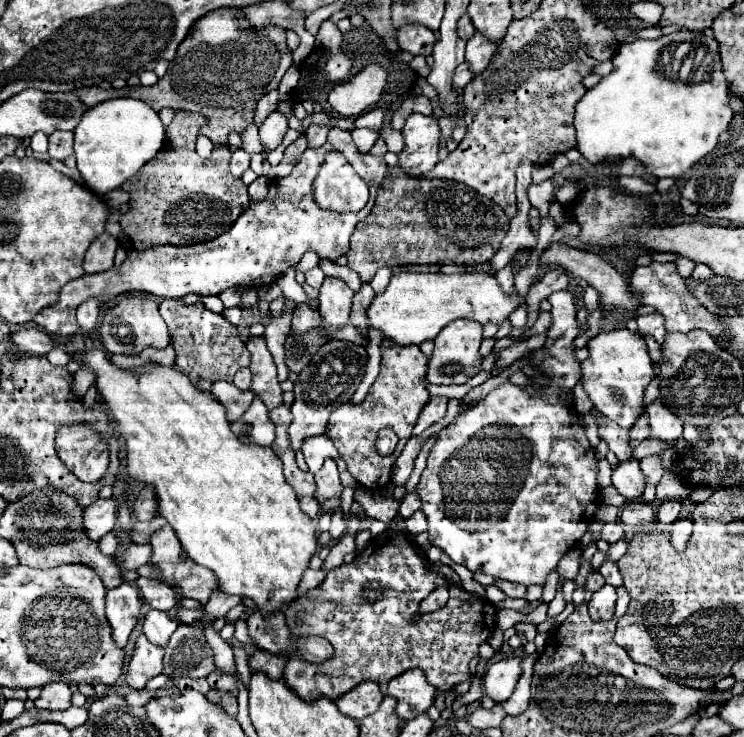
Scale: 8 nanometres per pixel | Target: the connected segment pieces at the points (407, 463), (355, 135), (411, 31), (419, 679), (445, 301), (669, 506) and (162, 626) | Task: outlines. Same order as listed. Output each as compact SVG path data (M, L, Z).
M434 425L434 427L430 427L426 433L408 439L402 455L396 459L394 469L392 469L392 481L394 481L394 485L404 485L404 483L408 481L408 477L410 477L410 473L412 473L412 469L414 469L414 461L416 461L420 449L422 449L426 437L438 433L442 427L444 427L444 425Z
M354 129L352 131L352 139L358 147L360 153L368 153L372 149L372 145L376 143L378 139L378 131L372 131L372 129Z
M406 23L404 27L396 29L396 39L402 51L408 51L412 55L432 55L434 47L434 33L424 25Z
M410 669L404 675L398 675L388 683L386 695L398 701L396 713L400 719L410 721L424 713L434 701L436 689L426 681L420 669Z
M400 273L392 277L382 295L374 297L366 315L370 325L382 329L386 339L400 345L420 345L434 339L454 319L474 319L480 325L488 321L502 325L522 303L518 291L512 295L504 293L496 277L486 273Z
M676 499L666 501L666 503L662 503L660 509L658 509L658 517L660 517L662 523L672 523L672 521L678 519L680 509L682 509L682 503L680 503L680 501L676 501Z
M150 609L146 619L144 619L144 635L146 639L150 639L150 643L158 645L158 647L166 647L170 635L176 631L178 623L174 619L168 617L166 611L158 611L158 609Z

